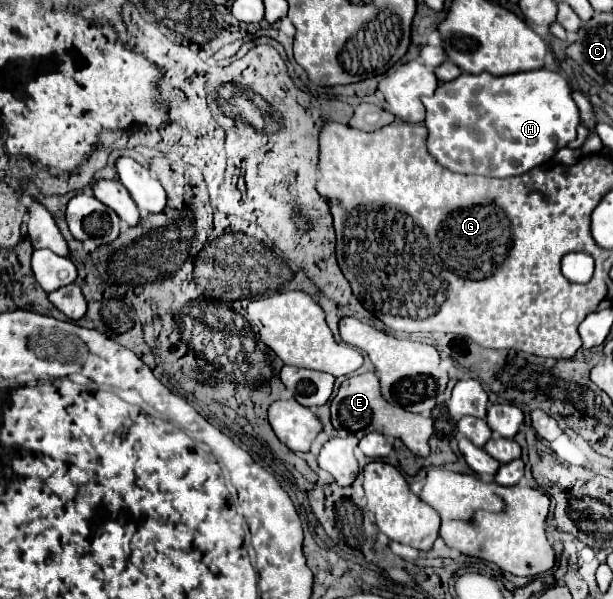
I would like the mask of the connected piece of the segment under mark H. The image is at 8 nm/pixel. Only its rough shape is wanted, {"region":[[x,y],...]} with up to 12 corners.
{"region":[[550,69],[422,97],[426,149],[462,175],[522,175],[576,137]]}

